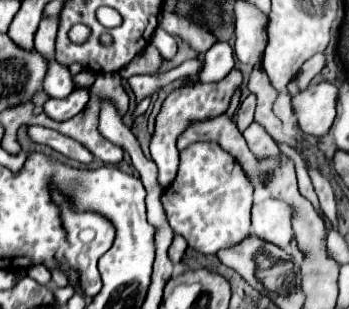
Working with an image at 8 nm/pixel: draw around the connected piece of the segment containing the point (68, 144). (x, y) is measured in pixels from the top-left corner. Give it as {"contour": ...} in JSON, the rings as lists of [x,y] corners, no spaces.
{"contour":[[[27,127],[27,135],[31,141],[35,143],[41,143],[41,145],[47,145],[71,159],[77,159],[81,163],[91,163],[93,161],[93,155],[77,141],[53,131],[53,129],[47,129],[47,127]]]}

